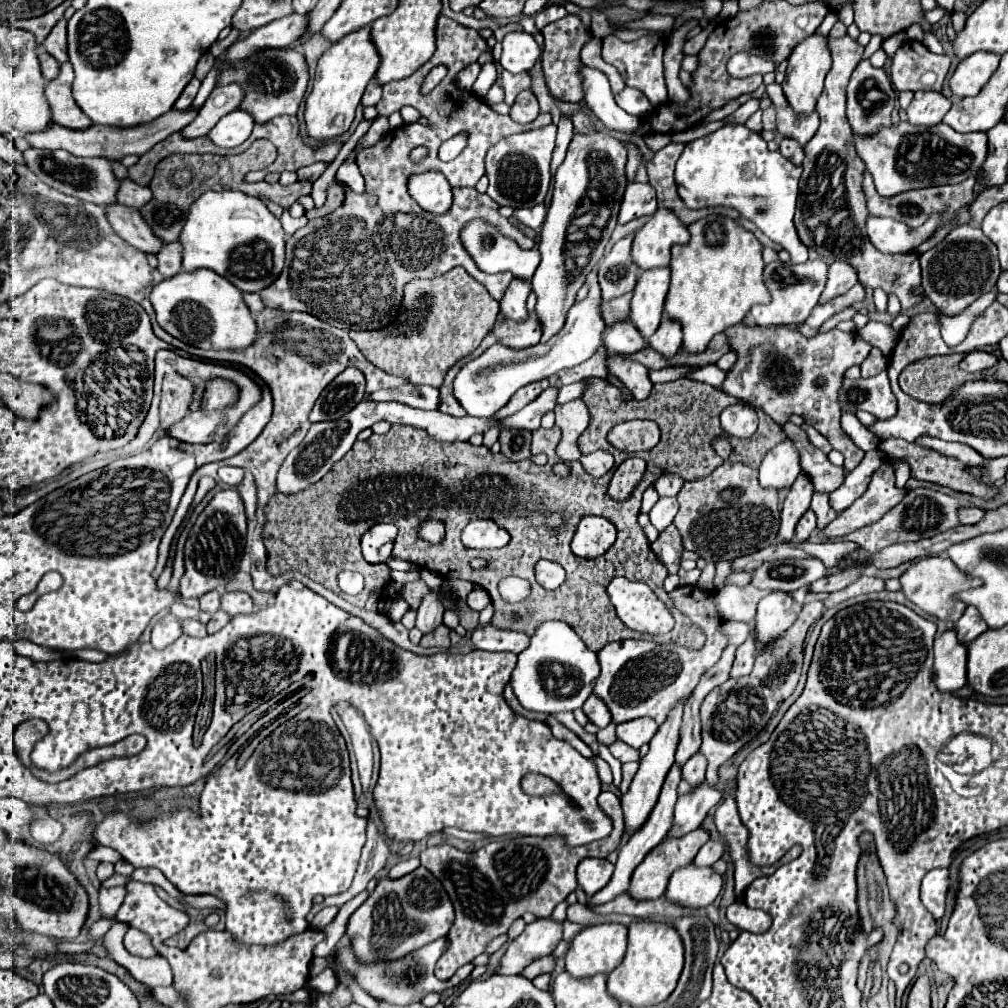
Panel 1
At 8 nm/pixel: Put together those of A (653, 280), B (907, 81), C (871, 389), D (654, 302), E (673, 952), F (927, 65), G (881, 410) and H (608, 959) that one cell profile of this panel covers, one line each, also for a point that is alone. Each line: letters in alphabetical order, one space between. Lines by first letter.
A D
B F
C G
E
H

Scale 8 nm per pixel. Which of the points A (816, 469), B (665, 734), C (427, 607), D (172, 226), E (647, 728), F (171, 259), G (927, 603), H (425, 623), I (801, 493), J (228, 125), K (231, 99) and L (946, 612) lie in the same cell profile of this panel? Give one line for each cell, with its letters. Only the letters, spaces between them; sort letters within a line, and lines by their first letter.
A
B
C H
D
E
F
G L
I
J
K

